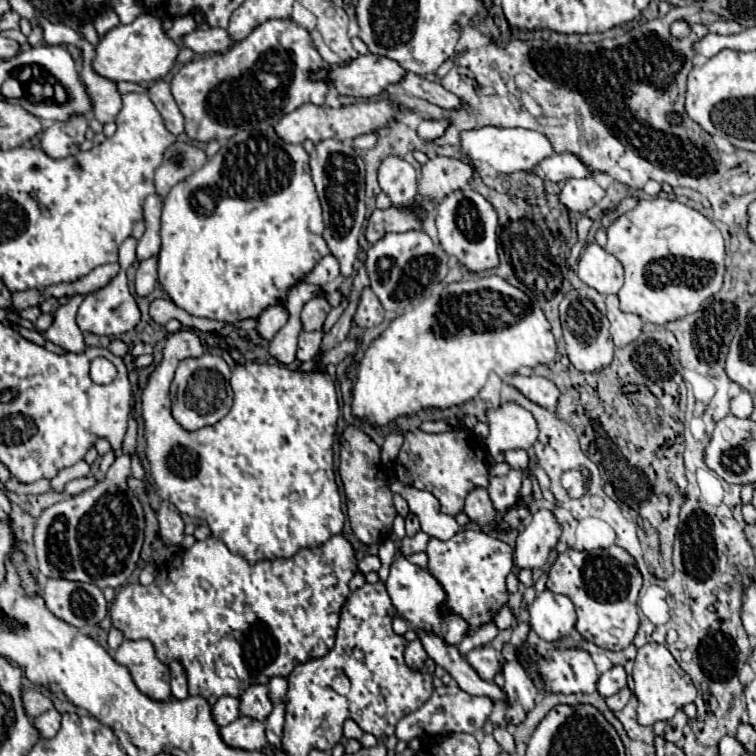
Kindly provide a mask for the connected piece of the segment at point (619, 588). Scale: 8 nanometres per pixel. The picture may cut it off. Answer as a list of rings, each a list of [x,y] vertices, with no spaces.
[[[620,546],[590,552],[578,552],[568,548],[566,552],[558,554],[548,570],[546,580],[548,590],[564,594],[572,600],[578,614],[576,630],[580,632],[580,636],[608,650],[624,650],[634,640],[640,622],[636,612],[640,586],[642,576],[636,568],[636,562]]]

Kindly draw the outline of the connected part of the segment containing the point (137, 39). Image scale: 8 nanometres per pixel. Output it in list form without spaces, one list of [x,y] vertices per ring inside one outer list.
[[[142,14],[128,26],[116,26],[100,40],[92,66],[100,76],[114,82],[156,82],[174,68],[178,52],[180,46],[164,34],[162,20],[154,14]]]

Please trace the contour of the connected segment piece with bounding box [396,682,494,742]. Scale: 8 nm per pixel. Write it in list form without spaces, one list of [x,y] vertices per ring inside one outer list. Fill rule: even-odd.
[[[450,682],[448,686],[440,686],[434,690],[434,694],[430,696],[430,700],[418,708],[416,712],[404,716],[398,724],[396,724],[396,738],[398,740],[412,740],[412,738],[418,738],[424,734],[460,734],[460,732],[466,732],[466,734],[474,734],[476,730],[480,730],[486,722],[486,718],[490,716],[492,712],[492,704],[494,700],[488,698],[488,696],[472,696],[464,690],[458,688],[456,682]]]

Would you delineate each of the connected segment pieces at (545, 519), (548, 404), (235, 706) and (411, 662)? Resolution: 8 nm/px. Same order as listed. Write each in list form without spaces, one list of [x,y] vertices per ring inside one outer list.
[[[538,510],[530,524],[518,534],[514,564],[518,568],[542,568],[560,538],[560,524],[550,510]]]
[[[512,376],[510,386],[514,386],[516,390],[520,390],[528,400],[532,400],[534,404],[546,408],[546,410],[556,410],[556,402],[558,402],[558,388],[554,386],[554,382],[550,382],[548,378],[542,376]]]
[[[218,698],[218,702],[212,708],[214,720],[218,726],[226,726],[230,722],[234,722],[240,716],[240,700],[238,698]]]
[[[412,640],[412,642],[406,644],[406,648],[404,648],[404,660],[406,660],[406,664],[410,668],[424,666],[426,658],[428,658],[428,654],[426,654],[426,650],[422,650],[422,644],[418,640]]]

